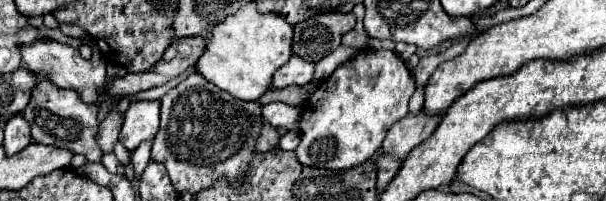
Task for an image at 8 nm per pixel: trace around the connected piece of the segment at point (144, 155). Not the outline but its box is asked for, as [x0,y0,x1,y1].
[134,139,153,179]

